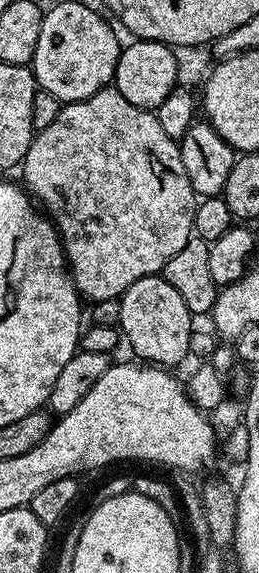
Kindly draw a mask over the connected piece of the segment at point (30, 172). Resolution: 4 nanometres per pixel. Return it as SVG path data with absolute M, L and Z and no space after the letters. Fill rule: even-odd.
M107 86L91 97L64 104L59 117L55 117L55 121L51 121L47 129L34 134L25 159L19 165L20 171L25 190L36 200L40 210L53 220L57 233L61 236L61 242L65 244L69 274L73 276L73 284L76 285L77 293L82 300L98 303L108 299L120 299L127 289L131 289L131 285L135 285L135 281L139 281L139 277L160 273L163 265L167 265L167 261L171 261L171 257L175 257L175 253L179 253L179 249L183 249L183 245L187 245L187 241L193 235L195 196L191 181L187 177L187 169L183 169L178 140L167 137L154 112L144 111L139 105L131 105L131 101L127 101L127 97L123 97L123 93L119 93L116 86Z

